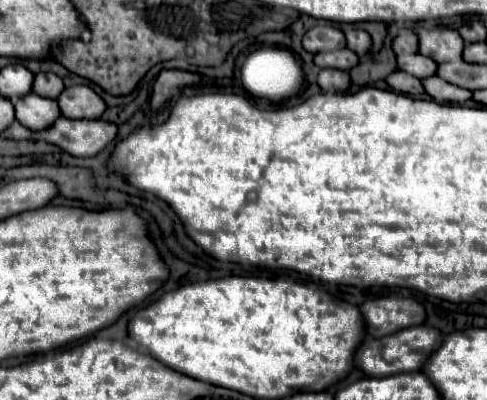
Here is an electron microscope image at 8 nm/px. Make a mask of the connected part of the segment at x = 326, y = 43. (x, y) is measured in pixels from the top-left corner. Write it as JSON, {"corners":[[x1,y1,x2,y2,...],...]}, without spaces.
{"corners":[[313,26,303,36,303,48,311,54,321,50,335,50,341,46,345,46,345,36,339,28,333,26]]}

